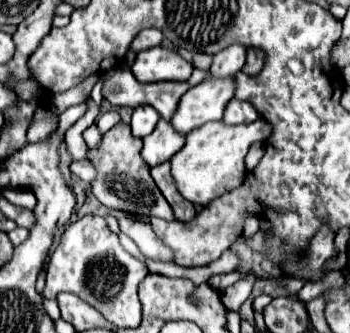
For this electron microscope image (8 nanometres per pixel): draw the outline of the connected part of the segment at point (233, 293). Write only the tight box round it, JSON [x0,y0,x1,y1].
[221,270,255,312]

